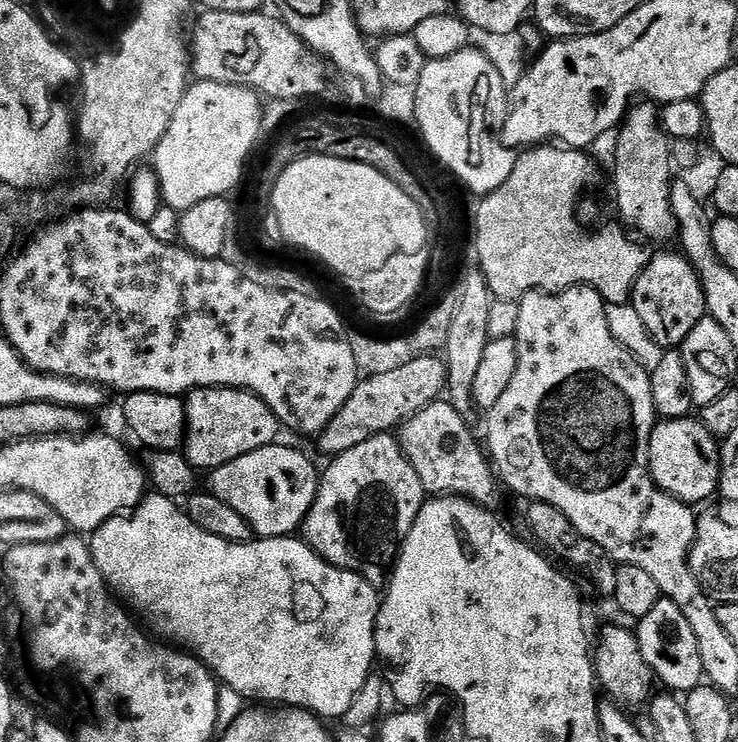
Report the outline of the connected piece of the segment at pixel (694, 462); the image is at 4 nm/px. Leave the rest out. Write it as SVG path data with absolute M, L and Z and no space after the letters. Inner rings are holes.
M661 419L650 438L648 469L652 472L652 481L683 504L697 506L712 495L717 495L720 486L720 449L716 437L706 430L699 419Z

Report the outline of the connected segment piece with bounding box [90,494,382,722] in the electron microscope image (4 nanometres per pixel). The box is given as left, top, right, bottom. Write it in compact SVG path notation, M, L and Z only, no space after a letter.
M148 494L127 515L112 516L102 527L91 533L90 547L102 578L125 605L133 609L136 607L165 636L161 636L165 641L187 650L196 659L201 660L225 689L226 687L233 688L238 695L245 696L248 702L267 702L272 706L306 708L325 721L339 721L350 709L351 703L354 702L354 698L357 697L368 676L373 675L372 663L377 663L378 660L376 619L382 603L382 596L377 585L371 584L365 576L359 576L350 570L342 570L326 562L308 543L295 535L279 536L269 540L253 538L246 544L226 542L198 527L175 499L159 494Z

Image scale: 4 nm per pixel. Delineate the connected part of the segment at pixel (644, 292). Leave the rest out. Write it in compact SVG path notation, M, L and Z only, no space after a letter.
M660 252L651 257L642 274L636 279L632 288L632 308L638 310L646 330L666 350L679 349L686 334L698 326L698 322L706 314L704 307L704 291L700 285L698 274L687 256L676 252Z

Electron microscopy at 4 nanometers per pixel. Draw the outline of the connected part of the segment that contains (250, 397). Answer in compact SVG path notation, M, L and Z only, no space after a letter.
M196 388L187 393L184 409L188 435L184 438L182 452L197 470L211 470L226 462L234 462L234 458L242 458L242 454L250 454L250 450L273 443L277 439L276 431L282 428L270 406L266 406L266 402L262 402L255 392L245 392L242 388Z

